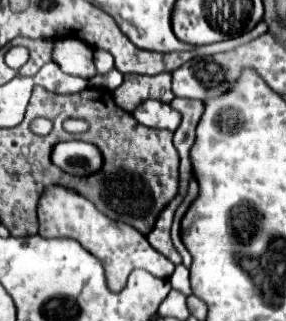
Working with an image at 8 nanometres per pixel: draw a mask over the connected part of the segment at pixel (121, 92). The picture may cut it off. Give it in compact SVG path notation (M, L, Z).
M159 73L159 75L125 75L123 85L113 91L115 103L125 109L133 111L139 103L147 99L157 99L163 103L171 103L173 99L171 91L171 73Z

